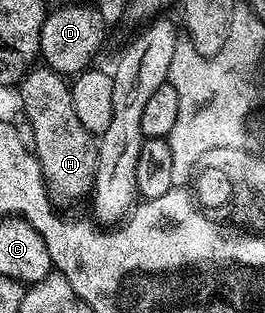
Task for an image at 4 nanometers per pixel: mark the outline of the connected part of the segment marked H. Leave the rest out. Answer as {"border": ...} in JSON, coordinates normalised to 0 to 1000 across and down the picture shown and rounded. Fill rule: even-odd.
{"border":[[[125,214],[72,259],[68,281],[113,380],[113,406],[128,419],[121,486],[158,534],[189,626],[226,645],[336,620],[358,585],[366,466],[351,428],[309,406],[279,358],[268,268],[200,220]]]}

